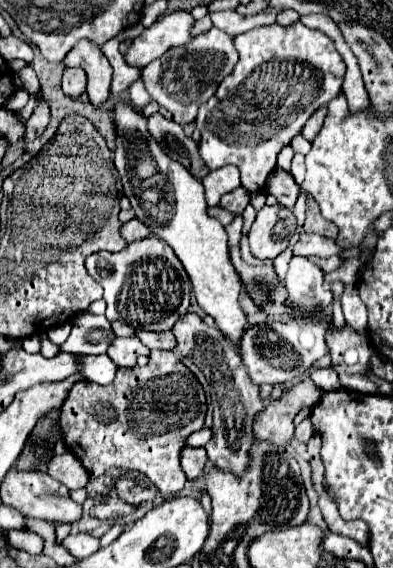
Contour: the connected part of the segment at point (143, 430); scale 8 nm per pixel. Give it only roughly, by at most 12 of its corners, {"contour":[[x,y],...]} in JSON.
{"contour":[[169,350],[77,382],[61,430],[91,476],[141,472],[165,500],[207,400]]}

